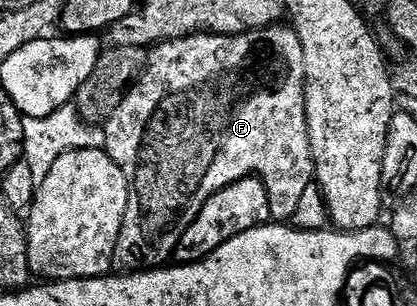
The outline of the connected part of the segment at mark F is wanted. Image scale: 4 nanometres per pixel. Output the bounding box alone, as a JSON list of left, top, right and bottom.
[104,23,315,274]

